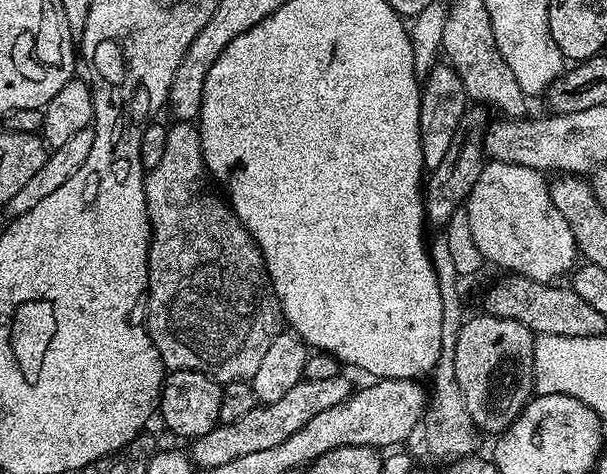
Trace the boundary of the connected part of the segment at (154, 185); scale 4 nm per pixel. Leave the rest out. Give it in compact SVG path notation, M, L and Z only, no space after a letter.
M175 121L167 127L165 137L165 154L156 167L146 172L143 184L145 185L145 199L147 201L147 212L151 218L151 248L147 258L149 277L147 278L147 302L145 304L145 326L151 334L153 345L157 345L157 353L161 353L161 361L168 372L173 371L204 371L206 375L218 381L220 384L232 383L238 379L250 381L264 354L268 352L270 342L276 337L281 327L281 312L279 310L279 298L271 284L271 278L267 272L267 266L263 260L261 249L255 243L255 238L241 225L241 221L231 210L230 206L222 198L218 199L213 192L207 188L208 180L205 178L203 165L203 153L201 151L201 137L199 128L191 121Z

